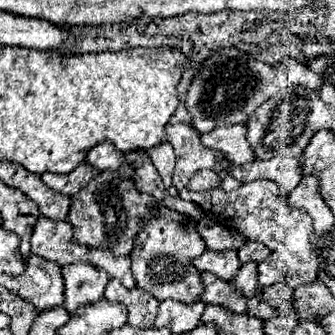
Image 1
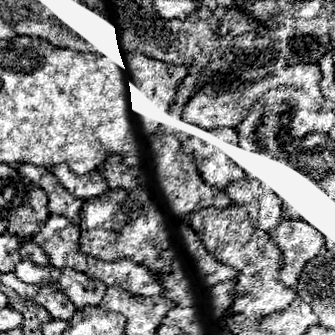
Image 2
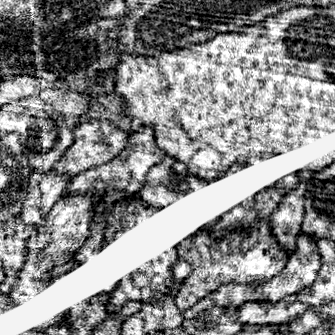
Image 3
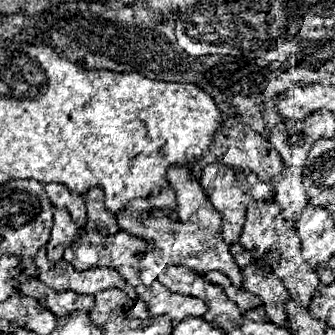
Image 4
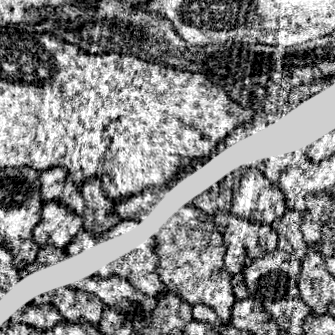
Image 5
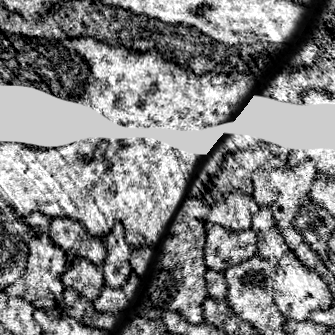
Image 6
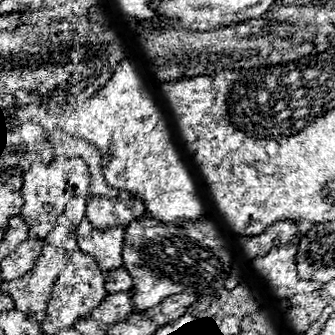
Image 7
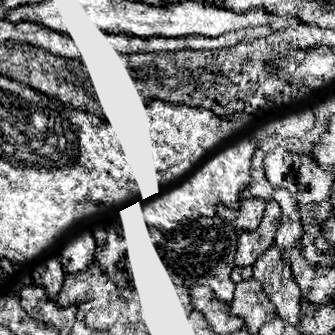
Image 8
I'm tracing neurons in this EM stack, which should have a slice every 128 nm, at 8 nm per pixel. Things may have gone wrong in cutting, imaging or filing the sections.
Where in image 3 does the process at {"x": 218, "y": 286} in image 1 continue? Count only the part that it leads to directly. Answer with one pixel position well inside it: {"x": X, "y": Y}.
{"x": 104, "y": 334}

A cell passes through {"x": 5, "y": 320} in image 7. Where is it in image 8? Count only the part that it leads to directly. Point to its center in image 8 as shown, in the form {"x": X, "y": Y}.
{"x": 317, "y": 321}

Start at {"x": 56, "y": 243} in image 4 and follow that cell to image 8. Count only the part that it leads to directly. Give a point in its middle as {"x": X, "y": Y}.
{"x": 49, "y": 274}

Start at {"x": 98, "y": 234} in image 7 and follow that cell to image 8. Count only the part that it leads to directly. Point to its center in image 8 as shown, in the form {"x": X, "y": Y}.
{"x": 251, "y": 245}

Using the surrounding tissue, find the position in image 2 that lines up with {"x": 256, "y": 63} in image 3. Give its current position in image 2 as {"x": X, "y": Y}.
{"x": 85, "y": 82}

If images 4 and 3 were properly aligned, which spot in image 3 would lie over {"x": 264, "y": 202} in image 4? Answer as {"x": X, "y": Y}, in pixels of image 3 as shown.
{"x": 68, "y": 212}

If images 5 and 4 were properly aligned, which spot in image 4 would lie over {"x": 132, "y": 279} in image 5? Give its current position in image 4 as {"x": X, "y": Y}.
{"x": 117, "y": 277}

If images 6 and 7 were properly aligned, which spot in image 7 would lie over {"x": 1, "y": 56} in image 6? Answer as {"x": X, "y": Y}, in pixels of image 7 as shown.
{"x": 319, "y": 76}

